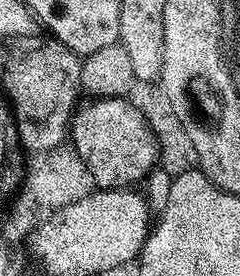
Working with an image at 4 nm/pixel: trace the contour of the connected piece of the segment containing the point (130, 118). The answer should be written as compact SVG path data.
M98 96L90 101L94 102L88 103L87 106L79 105L74 110L69 123L68 138L72 143L73 150L78 154L80 160L87 165L88 171L94 177L95 187L104 190L120 190L141 183L146 175L155 169L160 162L158 141L154 138L145 116L126 98L103 98Z

